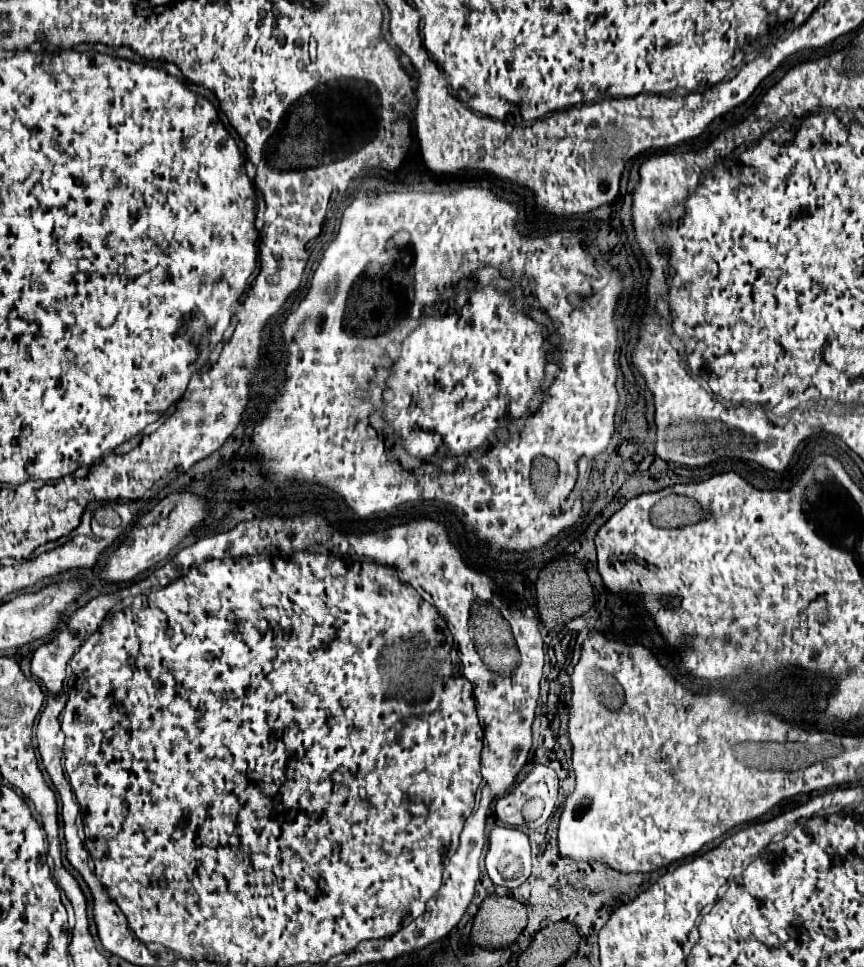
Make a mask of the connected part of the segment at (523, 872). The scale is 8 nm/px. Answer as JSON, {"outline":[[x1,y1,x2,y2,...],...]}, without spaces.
{"outline":[[494,827,486,853,486,871,494,885,514,889,530,877,530,841,514,827]]}

